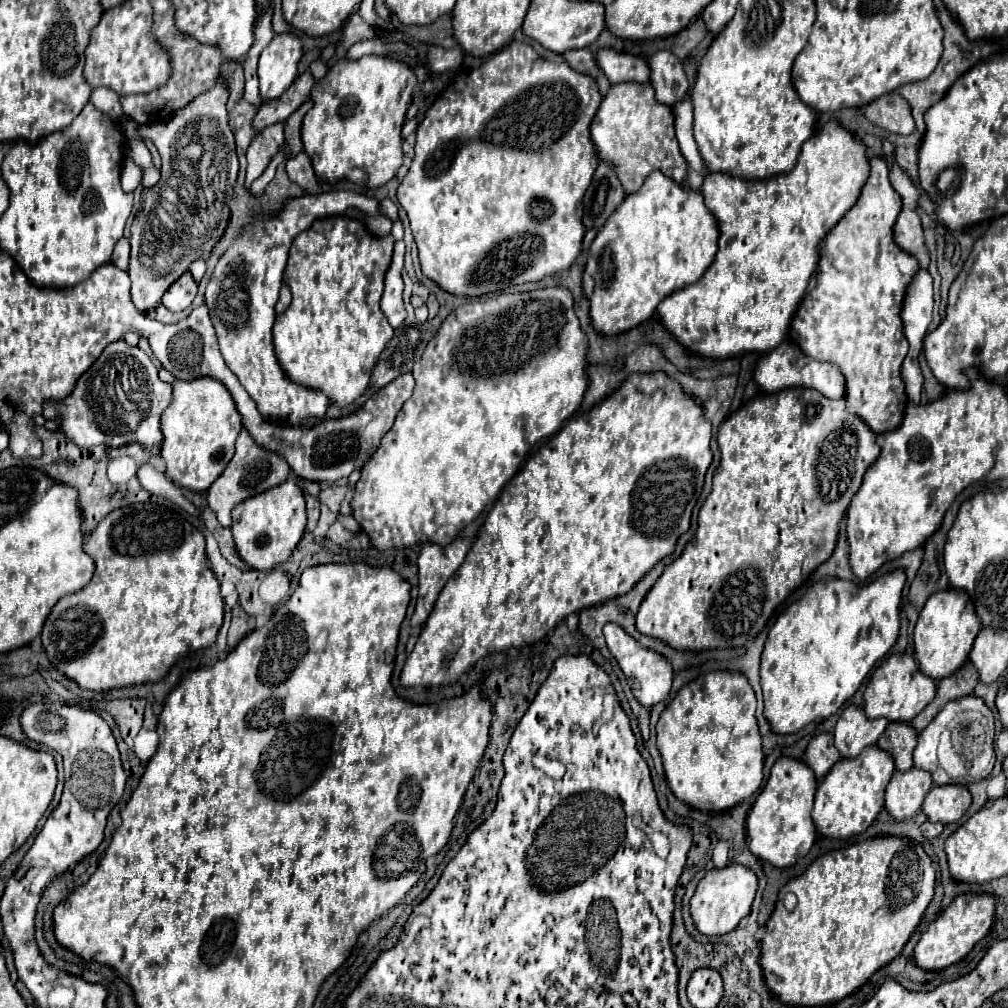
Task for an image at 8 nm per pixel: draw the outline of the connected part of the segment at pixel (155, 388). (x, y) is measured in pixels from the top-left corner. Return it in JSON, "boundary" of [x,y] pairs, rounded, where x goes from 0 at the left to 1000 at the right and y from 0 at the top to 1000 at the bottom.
{"boundary":[[[115,337],[103,345],[99,355],[77,377],[73,389],[62,399],[46,399],[44,415],[62,415],[63,431],[81,444],[129,438],[151,444],[159,440],[159,411],[171,399],[171,383],[157,375],[157,365],[139,347]]]}

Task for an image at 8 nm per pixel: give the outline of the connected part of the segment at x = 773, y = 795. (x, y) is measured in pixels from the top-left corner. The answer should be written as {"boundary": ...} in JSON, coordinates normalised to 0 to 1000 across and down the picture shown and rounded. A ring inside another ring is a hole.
{"boundary":[[[774,752],[766,760],[764,772],[750,792],[742,812],[740,812],[740,829],[744,845],[768,857],[770,861],[786,859],[792,851],[800,849],[810,833],[810,819],[806,815],[806,798],[810,786],[808,766],[788,752]]]}

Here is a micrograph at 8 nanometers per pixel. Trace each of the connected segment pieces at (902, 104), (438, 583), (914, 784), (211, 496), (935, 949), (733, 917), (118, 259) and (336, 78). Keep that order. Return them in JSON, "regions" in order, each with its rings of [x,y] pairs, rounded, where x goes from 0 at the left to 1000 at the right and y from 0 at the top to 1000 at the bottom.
{"regions":[[[[883,91],[867,99],[859,105],[857,113],[865,123],[887,133],[905,133],[909,127],[903,113],[903,103],[891,91]]],[[[454,534],[452,538],[444,540],[442,544],[433,540],[423,540],[417,546],[415,552],[415,563],[417,563],[417,587],[413,595],[413,605],[407,615],[409,621],[419,621],[423,613],[427,611],[431,597],[444,577],[444,573],[456,563],[456,560],[462,554],[464,548],[464,536]]],[[[905,762],[901,766],[887,766],[877,786],[877,802],[887,813],[905,812],[915,802],[917,790],[923,782],[925,770],[917,764]]],[[[244,427],[238,429],[234,437],[234,450],[228,456],[228,460],[222,464],[222,468],[214,474],[214,478],[206,484],[204,498],[210,504],[210,508],[216,512],[216,518],[220,522],[230,522],[230,504],[238,498],[242,498],[248,492],[254,492],[262,486],[268,486],[276,480],[280,480],[288,470],[288,462],[284,462],[284,456],[268,446],[262,446],[256,440],[248,440],[248,431]]],[[[952,887],[946,895],[931,907],[931,911],[921,919],[907,940],[907,954],[915,962],[937,962],[948,954],[952,954],[970,933],[974,933],[984,915],[986,915],[986,897],[988,891],[984,887]]],[[[722,857],[718,861],[704,863],[692,877],[687,893],[685,893],[685,909],[698,929],[716,929],[726,925],[732,915],[744,907],[744,899],[752,881],[752,871],[744,861],[734,857]]],[[[121,236],[113,244],[111,262],[115,262],[119,268],[127,268],[127,260],[129,260],[129,240],[125,236]]],[[[359,56],[355,60],[337,60],[327,71],[312,85],[312,105],[306,109],[300,121],[302,151],[310,159],[312,173],[321,181],[347,179],[361,187],[377,187],[389,179],[399,163],[399,123],[409,101],[409,93],[415,85],[413,73],[403,62],[385,60],[379,56]]]]}

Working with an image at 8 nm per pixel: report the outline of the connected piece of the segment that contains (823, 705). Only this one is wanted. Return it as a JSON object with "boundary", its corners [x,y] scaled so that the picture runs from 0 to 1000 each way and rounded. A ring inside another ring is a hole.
{"boundary":[[[887,565],[887,567],[881,567],[873,573],[869,573],[867,577],[859,579],[859,581],[851,581],[847,577],[841,577],[841,575],[831,575],[831,573],[817,573],[813,577],[810,577],[798,593],[794,593],[792,597],[788,597],[784,603],[780,603],[770,619],[764,623],[762,627],[762,635],[760,635],[760,641],[758,641],[758,647],[756,647],[756,663],[754,663],[754,679],[756,679],[756,687],[758,687],[758,710],[760,714],[764,716],[764,722],[766,726],[770,728],[788,728],[792,724],[796,724],[800,718],[808,716],[808,714],[817,714],[825,708],[829,708],[835,698],[847,690],[847,687],[855,681],[855,677],[859,675],[861,667],[869,661],[869,657],[879,651],[883,647],[883,643],[887,641],[889,633],[891,633],[891,623],[893,623],[893,597],[895,597],[895,583],[897,583],[897,577],[899,577],[899,569],[895,565]]]}

